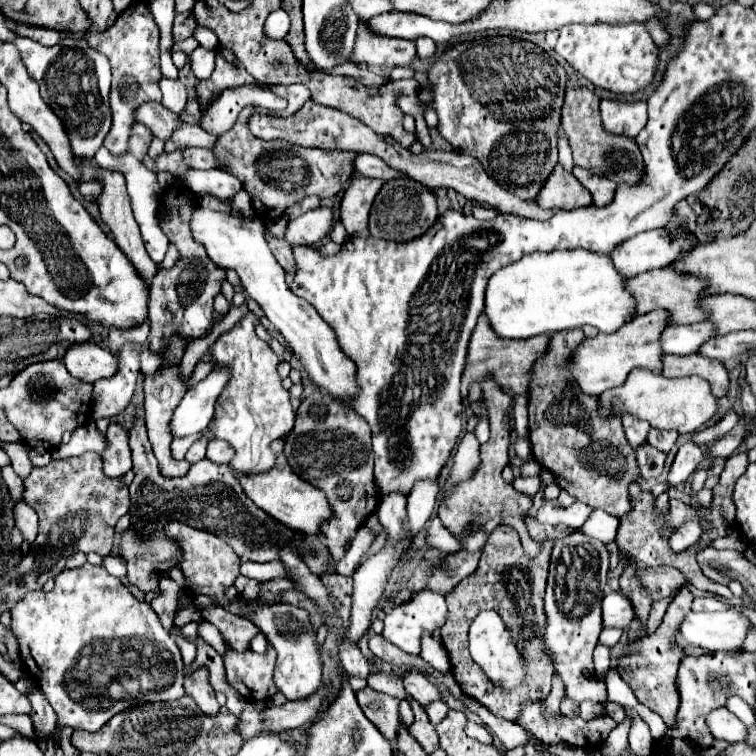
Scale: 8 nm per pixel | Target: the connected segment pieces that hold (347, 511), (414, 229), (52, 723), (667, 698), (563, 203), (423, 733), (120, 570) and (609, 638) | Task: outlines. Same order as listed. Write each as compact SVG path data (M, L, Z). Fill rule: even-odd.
M315 390L299 406L295 428L285 438L285 458L295 472L305 472L309 484L325 492L331 518L321 524L321 534L325 536L333 560L341 560L347 552L347 540L365 524L381 502L373 478L369 424L357 412L343 408L327 392Z
M399 176L397 180L387 180L381 186L379 194L375 196L375 202L369 214L369 234L373 238L385 238L395 242L413 240L431 228L437 214L439 212L437 212L435 194L427 186L419 184L417 180L409 176Z
M26 679L15 682L15 688L21 694L25 694L33 706L31 718L33 718L37 736L41 738L41 734L51 734L51 730L57 726L57 720L55 720L55 712L53 712L51 704L47 704L47 698L43 696L43 690L39 687L29 689L29 682Z
M687 586L679 588L679 592L675 594L673 602L669 604L669 608L665 612L665 618L663 618L659 630L647 638L639 640L637 644L631 644L619 660L619 672L623 674L623 680L631 686L637 700L641 704L649 706L653 712L657 712L665 720L667 726L671 726L675 722L675 712L679 708L679 692L675 688L675 676L677 676L679 662L685 656L683 650L675 644L673 634L677 632L685 612L691 610L691 602L693 602L691 590ZM637 654L639 654L639 658L637 658Z
M561 166L553 170L553 174L547 178L547 184L539 192L537 204L545 210L559 208L559 210L575 210L591 206L591 194L577 182L577 178L571 172L565 172Z
M411 698L409 704L411 704L413 712L415 712L415 722L411 724L409 732L411 732L411 736L423 746L423 750L425 750L427 754L431 754L433 750L439 748L439 740L437 740L437 734L435 734L435 728L433 728L433 724L429 722L427 712L423 710L423 706L421 706L419 702L413 702L413 698Z
M111 554L103 558L103 568L105 568L111 576L117 576L117 578L125 578L125 572L127 572L125 560L121 560L119 556L111 556Z
M603 628L601 636L599 636L599 644L607 646L607 648L613 648L619 642L621 634L623 634L623 630L619 630L619 628Z

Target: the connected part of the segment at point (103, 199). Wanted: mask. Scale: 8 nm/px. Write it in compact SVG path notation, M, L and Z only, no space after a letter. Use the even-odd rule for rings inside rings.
M101 168L101 196L97 198L97 204L99 204L99 212L101 212L101 220L103 224L109 228L115 244L119 246L119 250L131 260L131 264L135 266L135 270L139 272L139 276L143 278L145 284L151 284L151 280L155 278L157 274L157 264L147 256L147 250L145 250L145 244L143 244L143 238L141 238L141 232L139 232L139 226L135 224L135 218L133 218L133 210L131 210L131 204L129 204L129 196L127 196L127 186L125 186L125 180L123 180L123 172L115 172L115 170L105 170Z

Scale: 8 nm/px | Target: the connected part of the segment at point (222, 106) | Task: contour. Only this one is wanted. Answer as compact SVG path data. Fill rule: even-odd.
M245 86L245 88L229 88L223 90L201 114L199 126L209 132L209 134L223 134L227 128L235 124L237 114L243 110L243 106L255 104L263 106L269 110L283 110L287 102L279 96L275 96L269 90L259 90L255 86Z

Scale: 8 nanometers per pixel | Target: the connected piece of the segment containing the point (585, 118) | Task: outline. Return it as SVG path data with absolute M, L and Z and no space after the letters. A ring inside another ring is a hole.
M585 86L567 88L563 114L561 114L561 128L569 138L575 166L591 170L599 176L607 176L617 184L621 182L635 184L635 180L643 176L643 156L639 152L639 146L635 144L633 138L615 136L603 128L601 114L599 114L599 98L589 88Z

